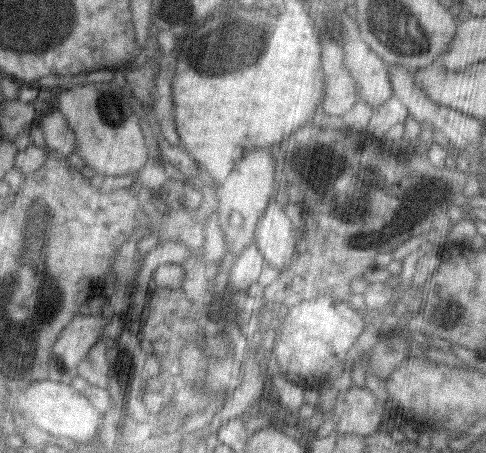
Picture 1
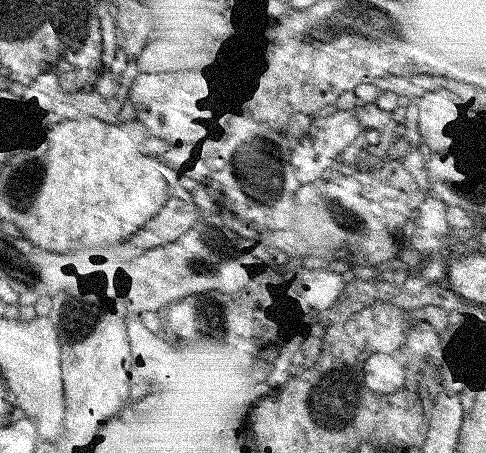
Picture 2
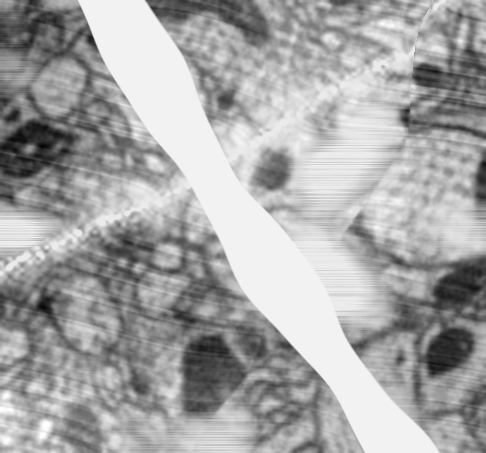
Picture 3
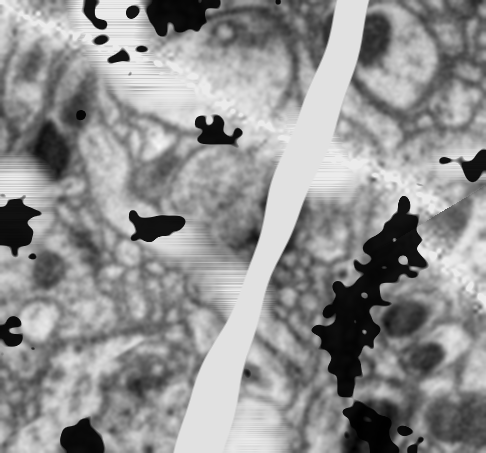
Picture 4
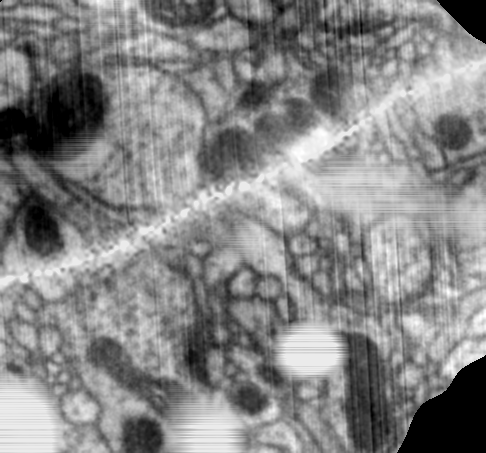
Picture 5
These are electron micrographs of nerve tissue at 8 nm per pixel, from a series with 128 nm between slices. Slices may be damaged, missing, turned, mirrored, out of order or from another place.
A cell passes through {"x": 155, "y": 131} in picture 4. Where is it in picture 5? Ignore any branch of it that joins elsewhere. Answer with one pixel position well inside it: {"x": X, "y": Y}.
{"x": 214, "y": 100}

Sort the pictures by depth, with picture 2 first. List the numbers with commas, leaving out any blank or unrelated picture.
2, 3, 1, 5, 4

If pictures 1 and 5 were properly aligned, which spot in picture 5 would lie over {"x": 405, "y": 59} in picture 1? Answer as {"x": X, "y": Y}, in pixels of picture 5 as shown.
{"x": 214, "y": 18}

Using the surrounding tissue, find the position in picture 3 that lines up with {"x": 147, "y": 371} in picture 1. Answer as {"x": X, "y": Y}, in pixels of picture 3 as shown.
{"x": 94, "y": 162}

